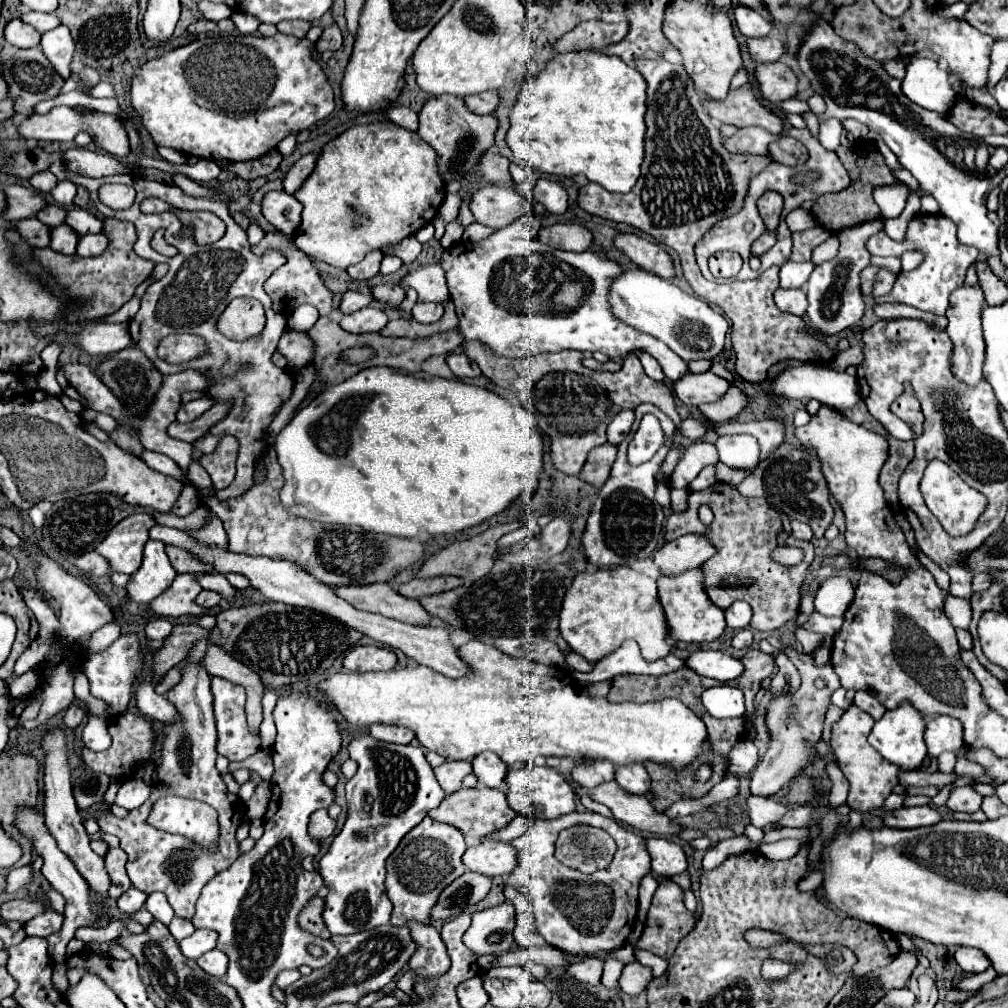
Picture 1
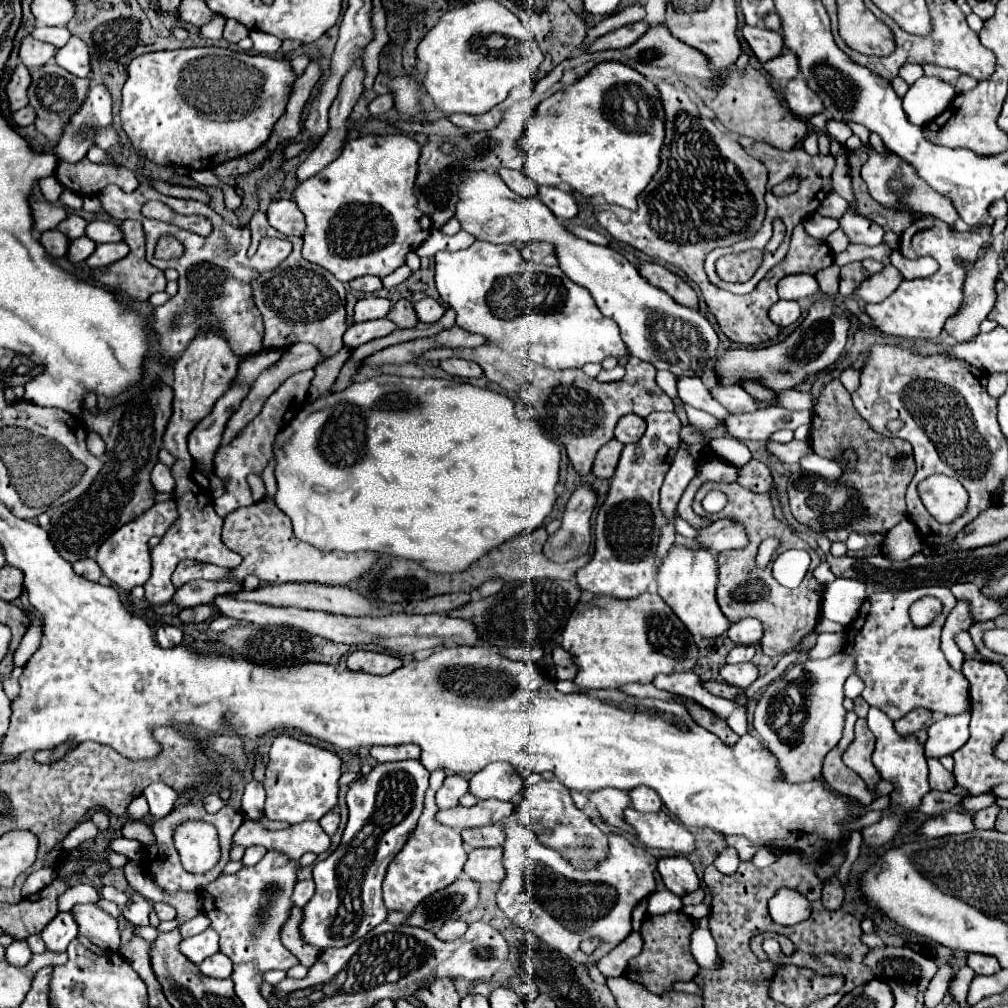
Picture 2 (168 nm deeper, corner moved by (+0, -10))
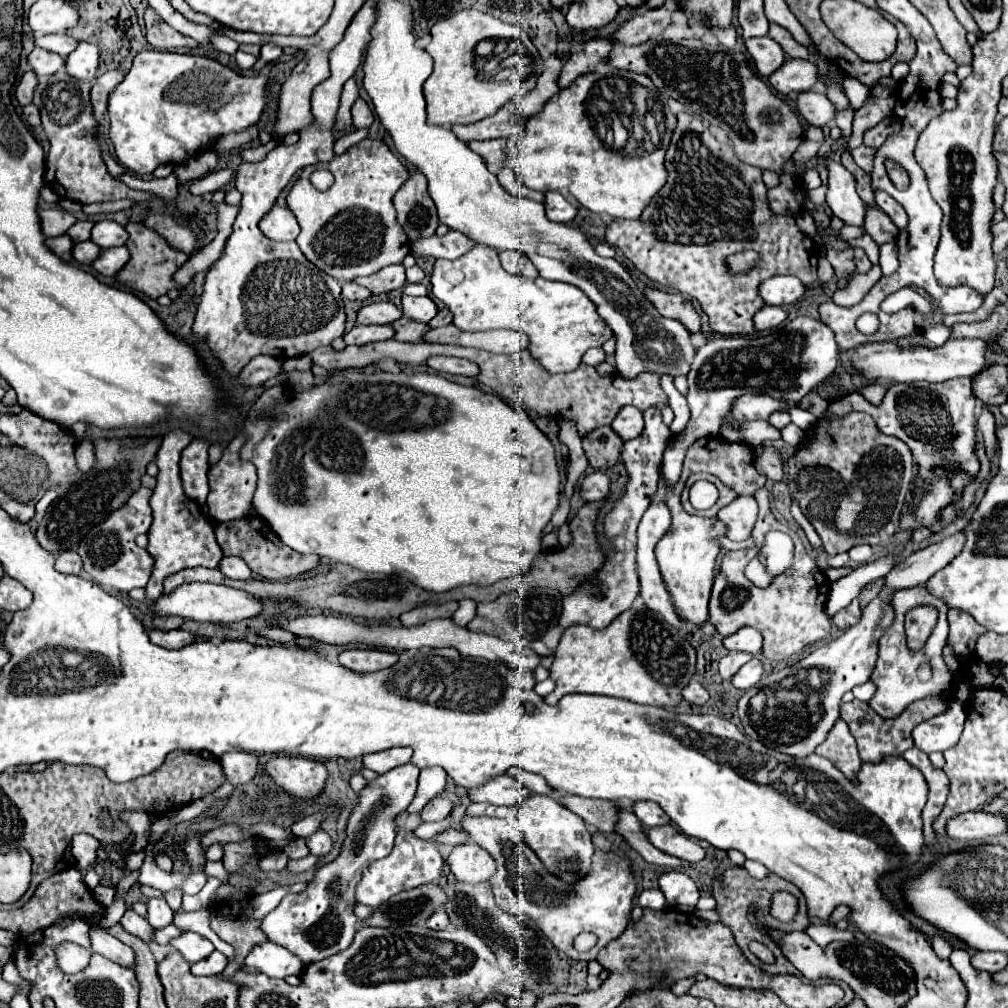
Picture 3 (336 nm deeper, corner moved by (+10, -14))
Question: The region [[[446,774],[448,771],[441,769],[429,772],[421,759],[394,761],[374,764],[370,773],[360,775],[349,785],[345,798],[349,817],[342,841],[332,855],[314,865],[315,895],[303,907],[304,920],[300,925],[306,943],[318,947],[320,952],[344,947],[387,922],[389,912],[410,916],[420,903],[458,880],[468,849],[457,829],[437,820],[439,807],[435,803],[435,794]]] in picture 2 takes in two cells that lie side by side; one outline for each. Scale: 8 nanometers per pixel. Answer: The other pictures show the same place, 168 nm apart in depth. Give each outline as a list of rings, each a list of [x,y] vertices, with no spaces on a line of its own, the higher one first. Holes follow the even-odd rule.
[[[421,759],[394,761],[374,764],[370,773],[360,775],[349,785],[345,798],[349,817],[342,841],[332,855],[314,865],[315,895],[303,907],[304,920],[300,925],[300,933],[306,943],[318,947],[320,952],[324,949],[344,947],[364,937],[374,927],[387,922],[389,912],[383,901],[383,881],[388,866],[416,830],[424,810],[430,776],[431,772],[424,767]]]
[[[437,769],[431,772],[429,786],[426,790],[424,810],[411,835],[411,839],[401,849],[400,854],[388,866],[386,877],[382,885],[383,901],[388,912],[397,911],[410,916],[416,907],[424,900],[431,898],[432,894],[452,885],[463,872],[467,860],[468,849],[462,841],[460,832],[442,825],[437,820],[439,811],[435,803],[435,794],[441,787],[448,771]]]

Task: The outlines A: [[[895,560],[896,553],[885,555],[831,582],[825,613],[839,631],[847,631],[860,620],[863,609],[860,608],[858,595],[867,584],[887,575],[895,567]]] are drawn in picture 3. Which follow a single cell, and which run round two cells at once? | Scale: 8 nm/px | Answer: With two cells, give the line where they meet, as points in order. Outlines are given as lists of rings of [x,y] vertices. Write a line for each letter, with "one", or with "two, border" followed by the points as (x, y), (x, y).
A: two, border (857, 598), (855, 597), (831, 618)

